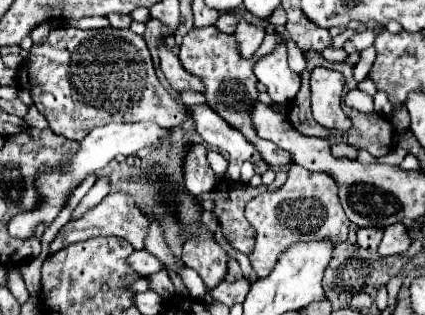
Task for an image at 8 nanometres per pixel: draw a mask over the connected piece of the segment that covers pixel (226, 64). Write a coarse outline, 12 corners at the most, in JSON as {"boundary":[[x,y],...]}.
{"boundary":[[214,25],[184,35],[178,59],[204,97],[270,167],[292,159],[254,131],[254,57]]}

